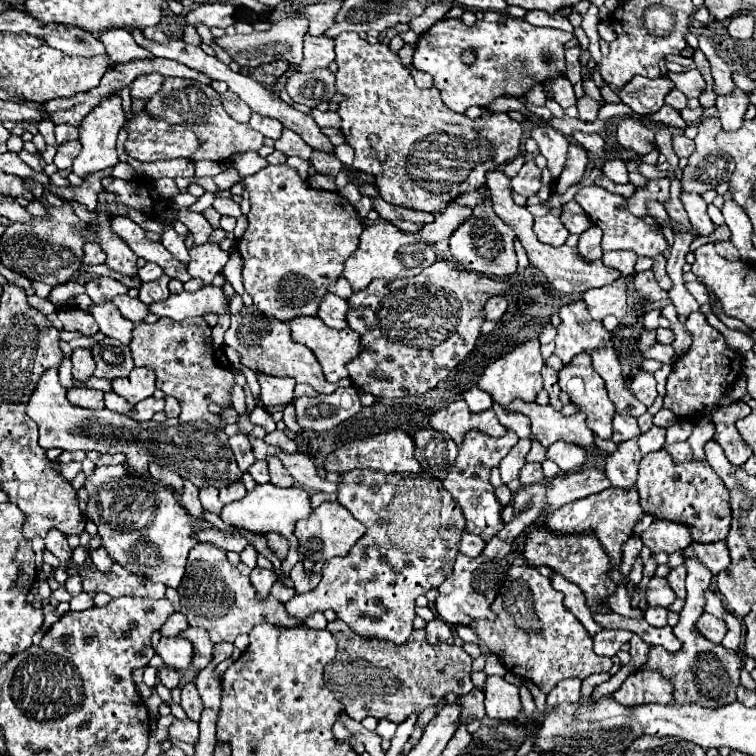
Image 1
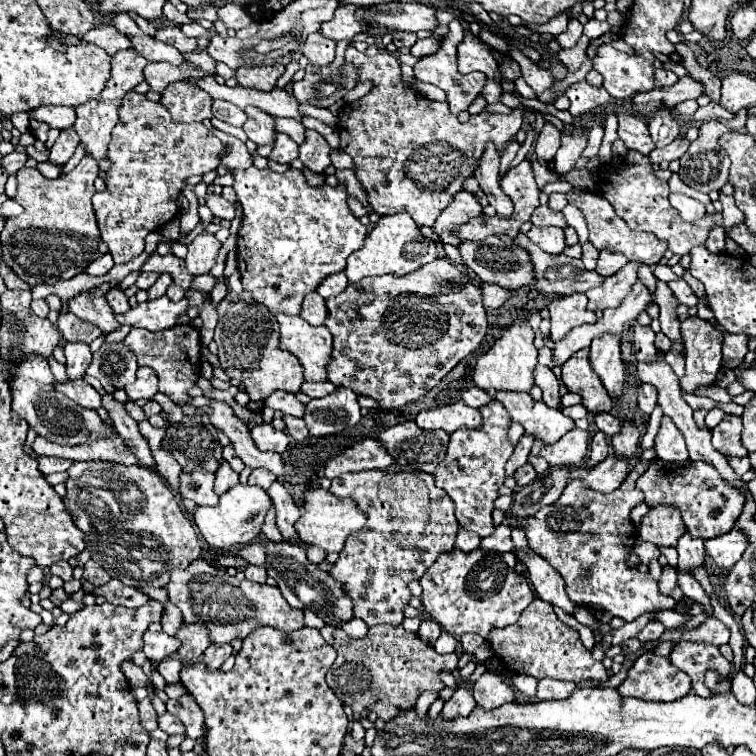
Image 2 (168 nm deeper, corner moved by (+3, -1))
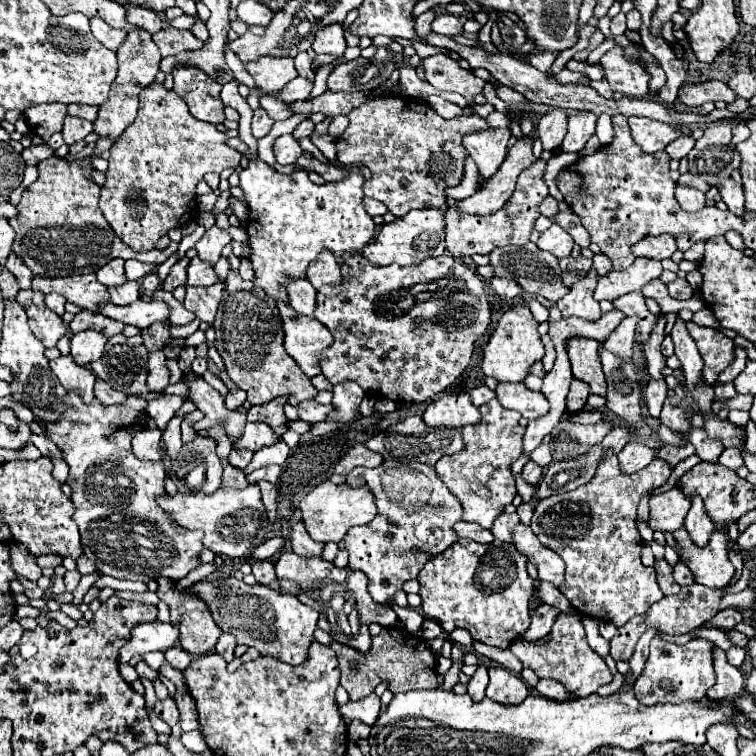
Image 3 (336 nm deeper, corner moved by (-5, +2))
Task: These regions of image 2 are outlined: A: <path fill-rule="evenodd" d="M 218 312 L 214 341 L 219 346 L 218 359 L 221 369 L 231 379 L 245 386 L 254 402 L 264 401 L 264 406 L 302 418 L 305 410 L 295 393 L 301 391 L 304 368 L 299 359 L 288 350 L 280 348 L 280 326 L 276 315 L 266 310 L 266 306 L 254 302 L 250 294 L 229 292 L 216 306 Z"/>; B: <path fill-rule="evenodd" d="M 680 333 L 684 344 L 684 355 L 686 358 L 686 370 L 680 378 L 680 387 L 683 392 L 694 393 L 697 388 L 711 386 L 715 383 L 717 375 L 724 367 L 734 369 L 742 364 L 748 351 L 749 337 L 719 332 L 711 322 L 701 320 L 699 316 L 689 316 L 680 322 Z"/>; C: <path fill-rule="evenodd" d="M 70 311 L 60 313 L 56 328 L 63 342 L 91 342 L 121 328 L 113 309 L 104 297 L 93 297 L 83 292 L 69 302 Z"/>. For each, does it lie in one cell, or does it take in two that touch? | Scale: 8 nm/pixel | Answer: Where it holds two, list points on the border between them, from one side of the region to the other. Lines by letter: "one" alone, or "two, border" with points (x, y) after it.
A: two, border (294, 393), (284, 389), (275, 389), (264, 401)
B: two, border (723, 334), (721, 355), (724, 366)
C: two, border (69, 311), (72, 311), (85, 321), (96, 325), (103, 334)

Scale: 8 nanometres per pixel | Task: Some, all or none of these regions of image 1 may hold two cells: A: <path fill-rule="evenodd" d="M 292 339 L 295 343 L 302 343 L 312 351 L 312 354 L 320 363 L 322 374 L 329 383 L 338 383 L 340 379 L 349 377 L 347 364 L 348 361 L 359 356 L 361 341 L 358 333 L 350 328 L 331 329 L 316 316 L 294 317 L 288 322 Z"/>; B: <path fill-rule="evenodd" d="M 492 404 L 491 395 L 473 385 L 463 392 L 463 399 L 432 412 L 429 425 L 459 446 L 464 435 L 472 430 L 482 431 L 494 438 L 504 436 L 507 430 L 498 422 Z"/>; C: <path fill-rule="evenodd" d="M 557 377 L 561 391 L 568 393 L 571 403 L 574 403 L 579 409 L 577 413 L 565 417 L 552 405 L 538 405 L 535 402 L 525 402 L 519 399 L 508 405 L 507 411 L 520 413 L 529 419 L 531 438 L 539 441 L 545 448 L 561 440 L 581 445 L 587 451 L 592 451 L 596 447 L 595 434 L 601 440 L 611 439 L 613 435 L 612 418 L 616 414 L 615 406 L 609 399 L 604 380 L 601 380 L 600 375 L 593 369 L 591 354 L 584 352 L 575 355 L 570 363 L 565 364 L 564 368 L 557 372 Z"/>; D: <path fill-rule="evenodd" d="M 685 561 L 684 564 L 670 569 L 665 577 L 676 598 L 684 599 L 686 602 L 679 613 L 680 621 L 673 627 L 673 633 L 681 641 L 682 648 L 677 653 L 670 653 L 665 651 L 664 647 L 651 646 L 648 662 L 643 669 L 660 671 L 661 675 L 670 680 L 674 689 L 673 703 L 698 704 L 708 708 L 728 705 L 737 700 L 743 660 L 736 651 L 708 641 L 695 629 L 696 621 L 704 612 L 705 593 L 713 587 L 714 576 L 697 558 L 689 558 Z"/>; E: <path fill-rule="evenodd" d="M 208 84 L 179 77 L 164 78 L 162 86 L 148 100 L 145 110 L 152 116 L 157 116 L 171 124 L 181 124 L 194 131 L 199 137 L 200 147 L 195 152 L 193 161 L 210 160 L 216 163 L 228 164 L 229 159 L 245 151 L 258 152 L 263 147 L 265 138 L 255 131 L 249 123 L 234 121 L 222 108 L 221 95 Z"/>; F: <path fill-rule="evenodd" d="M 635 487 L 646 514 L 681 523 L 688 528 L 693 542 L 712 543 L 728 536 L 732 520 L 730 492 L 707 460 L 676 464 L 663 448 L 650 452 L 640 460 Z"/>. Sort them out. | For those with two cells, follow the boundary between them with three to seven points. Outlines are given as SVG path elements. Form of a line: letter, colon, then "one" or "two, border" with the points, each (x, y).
A: one
B: two, border (463, 399), (474, 412), (491, 408)
C: two, border (579, 411), (584, 414), (587, 426), (595, 433)
D: two, border (684, 564), (686, 570), (684, 574), (685, 599)
E: one
F: one

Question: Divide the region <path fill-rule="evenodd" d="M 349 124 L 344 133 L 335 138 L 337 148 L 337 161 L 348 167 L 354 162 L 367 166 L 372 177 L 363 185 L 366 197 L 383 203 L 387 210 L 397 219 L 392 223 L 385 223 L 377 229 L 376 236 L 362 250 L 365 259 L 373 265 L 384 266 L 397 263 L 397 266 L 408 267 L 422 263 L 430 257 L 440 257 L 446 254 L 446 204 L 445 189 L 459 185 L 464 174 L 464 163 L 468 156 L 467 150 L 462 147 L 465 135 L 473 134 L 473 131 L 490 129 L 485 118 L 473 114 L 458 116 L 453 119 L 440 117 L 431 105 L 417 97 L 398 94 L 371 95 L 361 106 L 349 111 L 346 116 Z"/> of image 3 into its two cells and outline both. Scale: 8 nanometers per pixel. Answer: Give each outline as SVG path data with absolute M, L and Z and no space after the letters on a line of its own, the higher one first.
M401 93L371 95L361 106L349 111L346 117L349 119L347 129L339 138L335 138L336 160L343 167L348 167L354 162L367 166L373 176L363 185L365 196L383 203L396 218L404 217L415 209L437 208L447 212L445 189L459 185L462 181L464 163L468 156L467 150L462 147L463 137L473 134L473 131L490 129L485 118L480 115L444 119L431 109L431 105L426 101Z
M437 208L415 209L392 223L385 223L377 229L376 236L362 250L365 259L373 265L384 266L397 263L397 266L408 267L422 263L430 257L446 254L446 219L445 212Z

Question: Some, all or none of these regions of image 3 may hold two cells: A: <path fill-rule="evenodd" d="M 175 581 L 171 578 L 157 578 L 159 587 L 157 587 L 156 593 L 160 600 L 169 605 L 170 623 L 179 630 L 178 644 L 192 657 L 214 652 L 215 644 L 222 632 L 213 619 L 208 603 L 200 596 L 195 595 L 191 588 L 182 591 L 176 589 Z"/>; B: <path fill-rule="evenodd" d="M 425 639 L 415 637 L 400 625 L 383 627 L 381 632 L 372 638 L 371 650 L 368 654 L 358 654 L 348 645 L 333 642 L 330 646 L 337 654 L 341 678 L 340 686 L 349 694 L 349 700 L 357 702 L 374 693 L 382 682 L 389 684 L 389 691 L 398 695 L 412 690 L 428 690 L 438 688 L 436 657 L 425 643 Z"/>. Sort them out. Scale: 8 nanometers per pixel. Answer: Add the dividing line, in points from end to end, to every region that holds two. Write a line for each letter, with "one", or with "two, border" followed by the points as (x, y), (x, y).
A: one
B: one

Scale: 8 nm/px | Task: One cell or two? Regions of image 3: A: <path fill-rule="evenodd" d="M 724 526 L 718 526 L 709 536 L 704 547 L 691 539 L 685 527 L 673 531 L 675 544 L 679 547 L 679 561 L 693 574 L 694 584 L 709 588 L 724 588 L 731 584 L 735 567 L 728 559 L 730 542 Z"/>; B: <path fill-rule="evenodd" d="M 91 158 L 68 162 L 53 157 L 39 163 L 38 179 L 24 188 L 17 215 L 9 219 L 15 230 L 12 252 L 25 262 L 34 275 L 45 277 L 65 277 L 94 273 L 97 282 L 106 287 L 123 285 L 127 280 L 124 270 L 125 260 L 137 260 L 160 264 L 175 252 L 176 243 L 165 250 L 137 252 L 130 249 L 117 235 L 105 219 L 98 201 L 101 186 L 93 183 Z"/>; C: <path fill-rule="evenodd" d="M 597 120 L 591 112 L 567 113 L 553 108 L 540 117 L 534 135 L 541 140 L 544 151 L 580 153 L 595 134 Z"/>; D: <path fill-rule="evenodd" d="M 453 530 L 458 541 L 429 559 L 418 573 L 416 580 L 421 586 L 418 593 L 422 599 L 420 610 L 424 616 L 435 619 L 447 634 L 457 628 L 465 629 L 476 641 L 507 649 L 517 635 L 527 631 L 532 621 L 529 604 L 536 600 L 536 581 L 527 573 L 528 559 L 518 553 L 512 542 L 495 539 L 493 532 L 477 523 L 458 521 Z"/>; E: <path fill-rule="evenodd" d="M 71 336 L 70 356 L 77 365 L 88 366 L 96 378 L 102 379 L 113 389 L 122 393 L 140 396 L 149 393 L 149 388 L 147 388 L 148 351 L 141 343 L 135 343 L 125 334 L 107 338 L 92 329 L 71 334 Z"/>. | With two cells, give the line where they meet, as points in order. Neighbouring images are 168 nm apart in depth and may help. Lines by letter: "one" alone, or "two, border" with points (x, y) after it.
A: one
B: two, border (124, 260), (119, 257), (111, 258), (96, 273)
C: two, border (569, 113), (567, 116), (567, 129), (562, 138), (560, 149)
D: two, border (458, 538), (468, 537), (482, 543), (492, 541), (494, 538)
E: two, border (108, 338), (101, 355), (88, 366)

